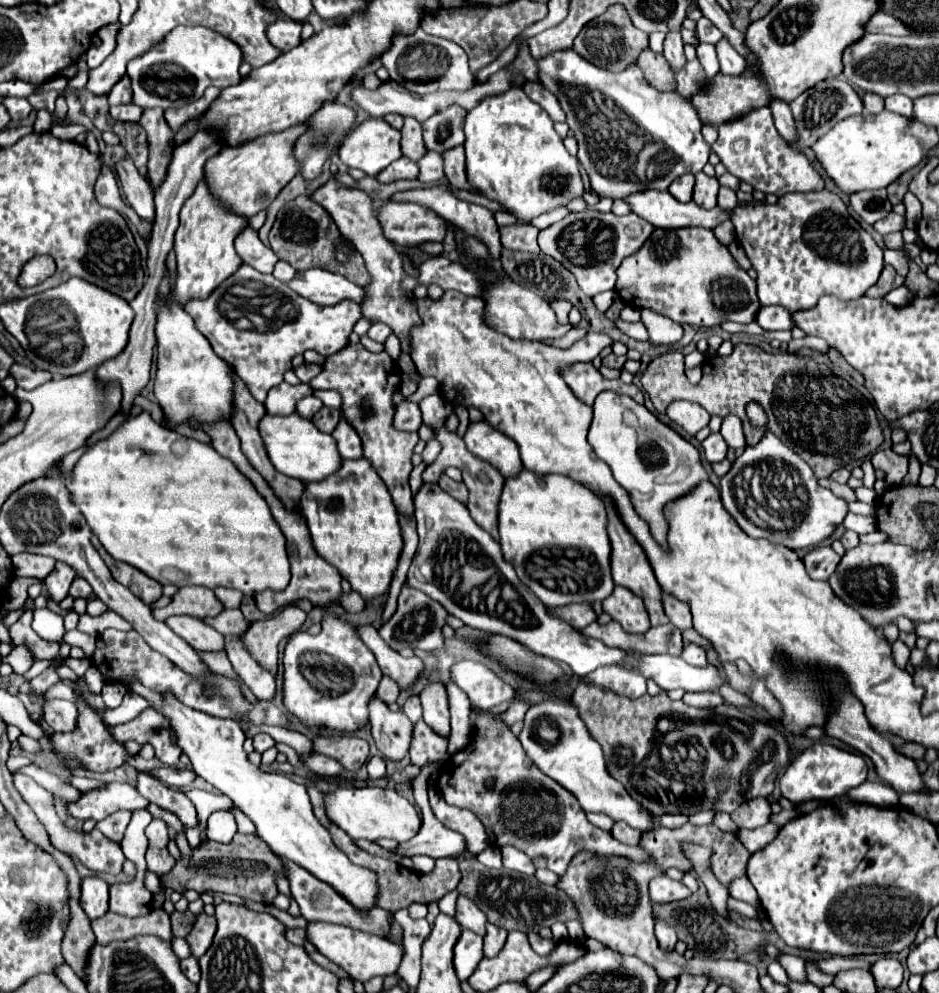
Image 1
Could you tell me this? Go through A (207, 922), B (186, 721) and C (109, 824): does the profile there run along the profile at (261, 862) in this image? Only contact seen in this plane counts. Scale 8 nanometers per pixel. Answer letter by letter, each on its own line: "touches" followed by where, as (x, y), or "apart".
A: apart
B: touches (267, 845)
C: apart

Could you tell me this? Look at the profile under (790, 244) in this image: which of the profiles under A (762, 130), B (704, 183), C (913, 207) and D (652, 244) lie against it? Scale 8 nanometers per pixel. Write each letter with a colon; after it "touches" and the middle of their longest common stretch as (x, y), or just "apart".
A: touches (801, 191)
B: apart
C: apart
D: touches (756, 292)

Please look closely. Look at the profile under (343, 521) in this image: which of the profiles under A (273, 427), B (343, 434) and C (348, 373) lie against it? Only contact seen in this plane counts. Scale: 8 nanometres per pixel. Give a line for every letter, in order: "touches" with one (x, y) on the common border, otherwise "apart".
A: touches (327, 476)
B: touches (352, 459)
C: touches (383, 483)

